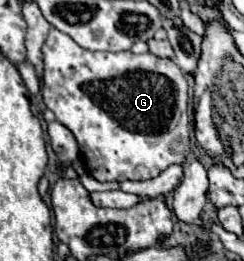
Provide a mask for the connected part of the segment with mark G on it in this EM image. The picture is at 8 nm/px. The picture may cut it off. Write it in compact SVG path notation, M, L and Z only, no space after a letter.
M51 28L49 36L47 36L47 42L43 44L43 62L45 62L45 72L43 72L43 84L41 84L41 96L45 100L45 106L57 116L57 120L67 126L73 136L77 138L77 144L81 144L81 154L83 154L83 160L85 160L85 168L87 172L99 180L99 182L123 182L123 180L147 180L147 178L155 178L159 172L163 172L167 166L171 164L181 164L185 160L185 156L189 154L189 142L190 142L190 127L189 117L187 113L188 104L188 83L185 80L185 76L181 74L179 66L169 60L169 58L157 58L153 56L151 52L145 52L145 54L133 54L133 52L91 52L91 50L85 50L81 48L71 36L59 32L57 28Z

